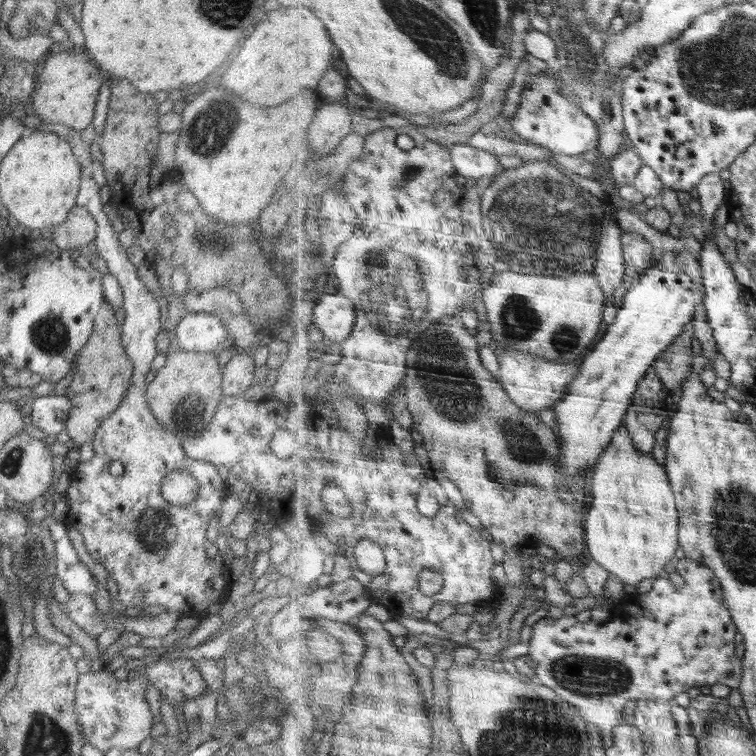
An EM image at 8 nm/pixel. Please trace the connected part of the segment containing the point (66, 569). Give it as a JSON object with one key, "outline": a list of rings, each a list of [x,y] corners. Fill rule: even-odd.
{"outline":[[[48,521],[46,527],[54,541],[54,564],[56,564],[56,577],[62,581],[70,593],[80,593],[93,598],[98,590],[94,575],[86,565],[80,561],[70,539],[68,531],[62,522]]]}

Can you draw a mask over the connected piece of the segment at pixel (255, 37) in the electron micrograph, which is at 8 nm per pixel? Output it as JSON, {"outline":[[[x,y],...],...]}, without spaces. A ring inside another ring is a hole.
{"outline":[[[280,8],[270,12],[270,28],[260,28],[256,30],[242,46],[238,56],[230,62],[228,70],[224,72],[222,86],[232,90],[236,96],[242,100],[256,104],[256,106],[276,106],[282,104],[284,100],[298,96],[298,92],[306,92],[316,88],[324,74],[328,72],[332,60],[334,60],[334,40],[330,38],[330,32],[326,28],[326,22],[316,16],[310,8]]]}

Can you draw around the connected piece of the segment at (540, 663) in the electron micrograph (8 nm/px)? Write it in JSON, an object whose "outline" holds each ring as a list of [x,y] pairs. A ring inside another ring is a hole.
{"outline":[[[686,556],[685,559],[680,559],[676,561],[677,571],[684,579],[685,585],[681,589],[676,588],[676,586],[667,582],[666,580],[655,581],[653,589],[646,593],[640,598],[640,613],[638,618],[635,621],[628,621],[625,624],[622,623],[622,626],[618,626],[616,622],[610,622],[608,624],[604,622],[603,624],[596,623],[596,621],[590,620],[589,622],[580,622],[575,621],[574,617],[563,616],[559,619],[549,617],[546,614],[546,617],[543,613],[540,613],[532,620],[533,623],[533,634],[532,639],[530,640],[530,655],[534,657],[535,663],[537,664],[538,673],[537,678],[540,682],[544,683],[546,686],[551,686],[554,690],[557,690],[557,693],[560,694],[565,701],[568,701],[570,704],[580,710],[581,715],[586,718],[586,721],[594,722],[594,725],[597,725],[601,728],[603,738],[606,738],[605,746],[611,747],[615,745],[615,730],[616,727],[621,723],[620,717],[626,704],[630,700],[642,700],[642,699],[664,699],[664,700],[674,700],[678,694],[682,692],[688,692],[692,688],[700,688],[702,686],[712,686],[713,684],[723,683],[728,685],[731,688],[740,688],[740,685],[743,681],[744,676],[744,663],[745,658],[738,658],[738,652],[736,652],[736,634],[738,634],[739,627],[735,623],[735,618],[733,617],[731,607],[727,605],[723,582],[718,578],[715,570],[712,570],[712,567],[706,566],[703,562],[699,560],[690,558]]]}

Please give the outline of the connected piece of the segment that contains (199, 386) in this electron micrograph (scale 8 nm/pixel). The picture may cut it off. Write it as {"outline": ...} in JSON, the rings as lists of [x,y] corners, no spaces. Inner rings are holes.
{"outline":[[[177,350],[166,354],[157,376],[146,386],[145,398],[157,422],[178,439],[196,439],[208,428],[223,398],[222,367],[215,353]]]}

